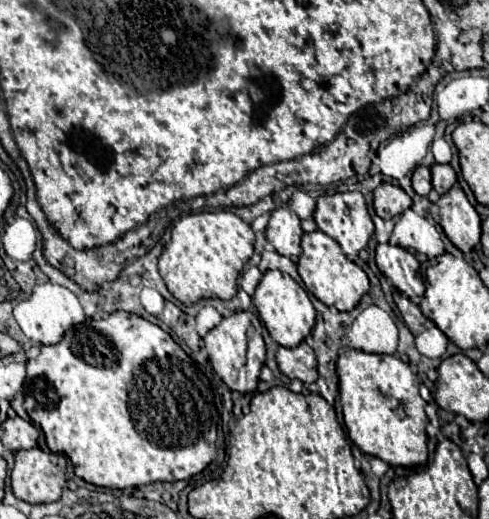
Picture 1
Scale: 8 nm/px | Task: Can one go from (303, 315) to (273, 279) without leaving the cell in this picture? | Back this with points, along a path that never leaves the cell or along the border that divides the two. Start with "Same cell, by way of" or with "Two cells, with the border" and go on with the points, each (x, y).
Same cell, by way of (283, 302)

